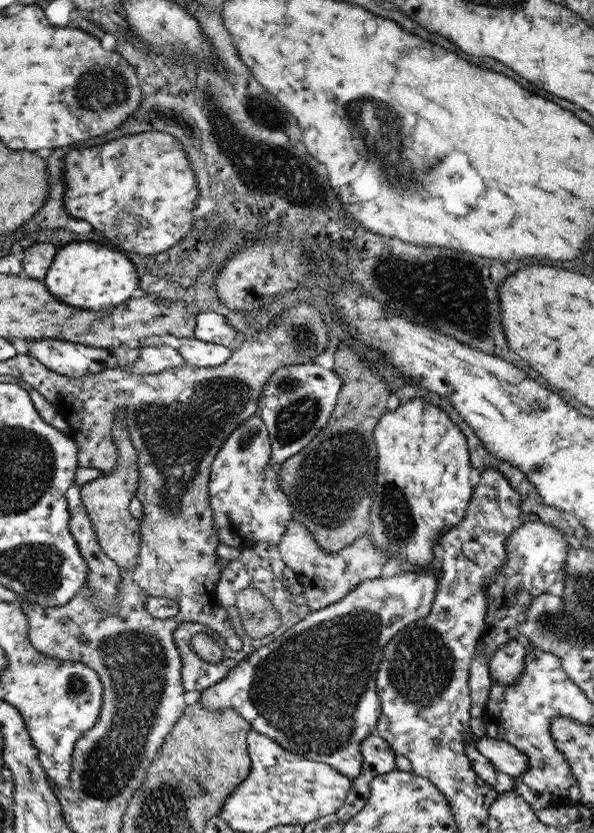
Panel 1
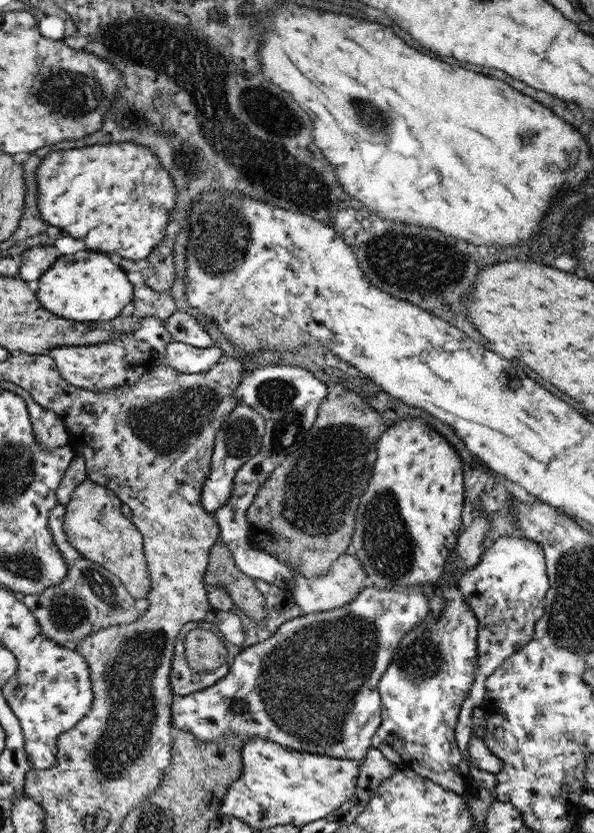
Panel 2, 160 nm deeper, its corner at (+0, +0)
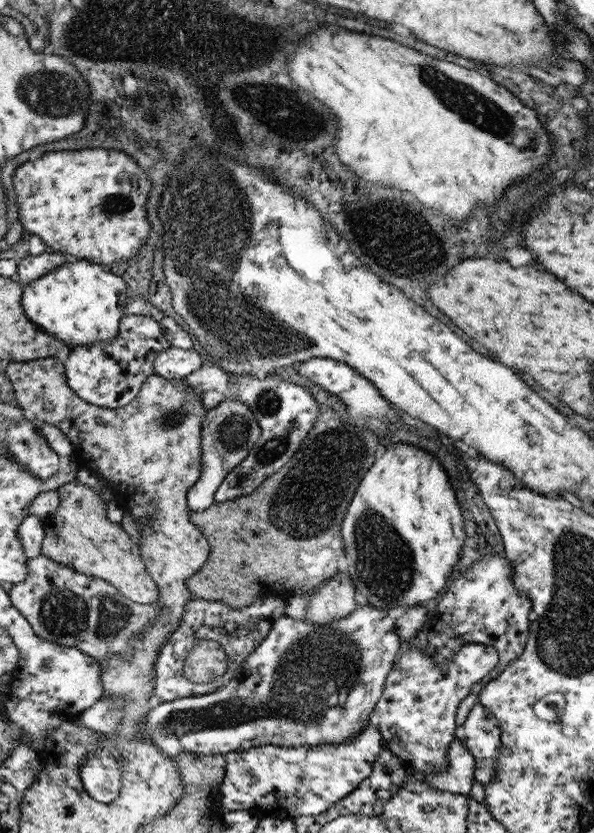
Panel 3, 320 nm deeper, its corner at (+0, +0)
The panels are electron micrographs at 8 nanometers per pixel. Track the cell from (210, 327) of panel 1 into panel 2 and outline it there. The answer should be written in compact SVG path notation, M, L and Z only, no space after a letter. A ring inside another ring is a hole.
M177 311L167 318L165 324L167 332L173 341L183 342L195 348L207 348L213 346L213 340L203 327L199 326L194 317Z

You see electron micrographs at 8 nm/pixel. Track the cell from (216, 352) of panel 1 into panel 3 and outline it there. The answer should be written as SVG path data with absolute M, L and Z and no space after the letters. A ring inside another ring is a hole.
M171 346L159 352L152 362L153 374L165 380L181 379L201 366L201 357L192 348L183 350Z

